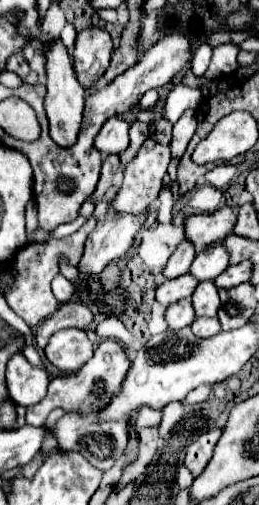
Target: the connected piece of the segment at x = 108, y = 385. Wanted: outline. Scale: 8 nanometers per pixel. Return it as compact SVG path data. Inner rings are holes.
M103 340L95 348L93 358L79 372L69 374L69 376L53 378L49 382L47 396L39 404L27 406L27 414L25 414L27 424L43 426L47 414L51 410L55 410L55 408L63 408L65 412L77 412L81 416L95 416L95 414L99 414L103 408L109 406L111 398L121 390L121 384L125 380L125 374L127 374L129 366L131 366L131 362L129 362L125 350L121 348L121 344L117 340Z

